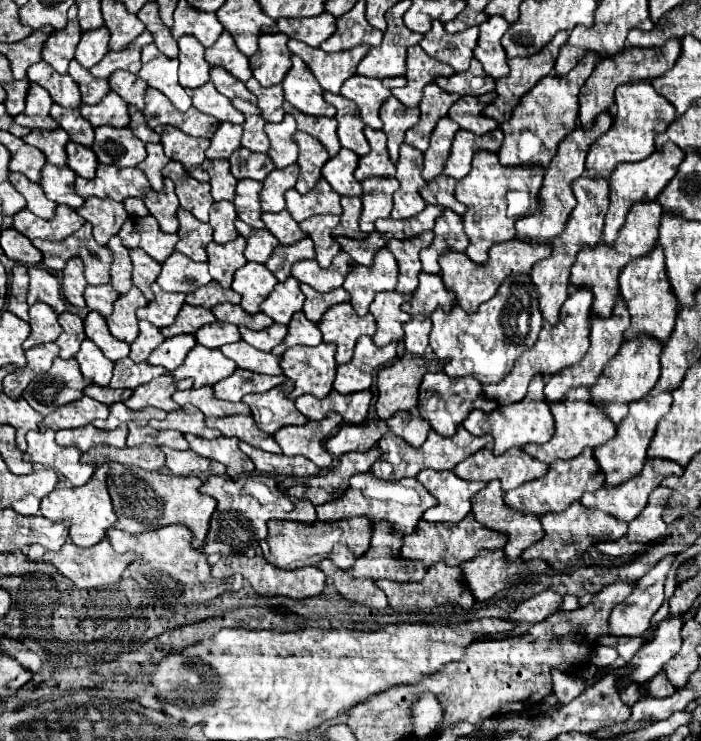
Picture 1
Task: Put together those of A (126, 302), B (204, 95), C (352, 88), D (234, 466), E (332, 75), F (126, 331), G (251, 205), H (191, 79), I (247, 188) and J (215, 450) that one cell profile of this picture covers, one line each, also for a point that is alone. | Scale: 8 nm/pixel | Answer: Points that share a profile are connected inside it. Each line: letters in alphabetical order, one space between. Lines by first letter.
A F
B
C
D J
E
G I
H

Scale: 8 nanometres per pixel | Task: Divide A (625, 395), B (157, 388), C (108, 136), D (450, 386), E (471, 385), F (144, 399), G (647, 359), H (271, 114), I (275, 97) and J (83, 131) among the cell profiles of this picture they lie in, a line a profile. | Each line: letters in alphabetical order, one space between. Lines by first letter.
A G
B F
C
D E
H I
J

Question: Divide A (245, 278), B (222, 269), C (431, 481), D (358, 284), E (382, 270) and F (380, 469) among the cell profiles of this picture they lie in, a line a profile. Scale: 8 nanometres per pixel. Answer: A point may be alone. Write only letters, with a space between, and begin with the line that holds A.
A
B
C
D E
F

